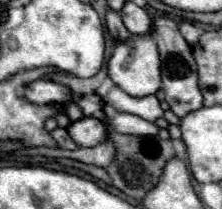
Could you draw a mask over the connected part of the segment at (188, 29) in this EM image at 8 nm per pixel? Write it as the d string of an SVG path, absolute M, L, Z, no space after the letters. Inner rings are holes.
M179 21L179 31L183 35L183 39L189 43L189 45L195 45L199 35L203 33L195 23L189 23L189 21Z

